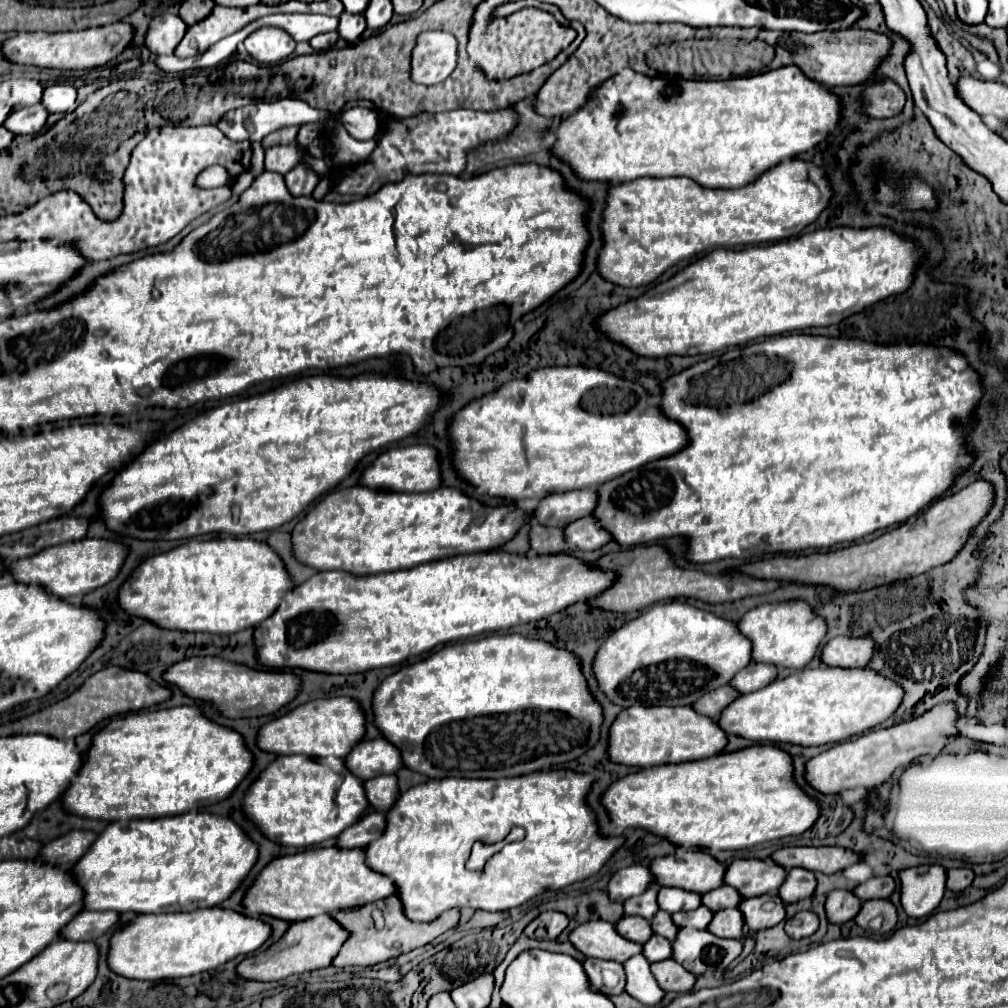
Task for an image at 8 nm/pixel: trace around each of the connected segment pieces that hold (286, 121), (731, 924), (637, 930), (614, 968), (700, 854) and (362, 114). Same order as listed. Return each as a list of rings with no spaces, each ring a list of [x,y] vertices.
[[[284,98],[284,100],[278,100],[278,102],[256,102],[256,104],[248,104],[244,108],[236,108],[232,112],[226,112],[216,128],[230,140],[234,142],[242,142],[242,140],[252,140],[252,160],[250,170],[242,173],[237,177],[236,183],[232,187],[232,195],[239,196],[248,189],[254,178],[260,175],[264,171],[264,158],[265,151],[260,142],[266,134],[282,128],[282,126],[292,126],[292,124],[310,124],[310,122],[324,122],[328,118],[328,112],[326,110],[316,110],[312,106],[308,106],[304,100],[298,100],[298,98]]]
[[[726,908],[726,910],[720,910],[714,914],[714,920],[708,926],[708,930],[716,936],[740,938],[742,926],[744,926],[744,916],[742,916],[740,908]]]
[[[624,916],[624,920],[620,920],[616,924],[616,930],[632,940],[632,942],[638,942],[638,944],[646,944],[650,938],[652,938],[652,926],[648,920],[640,918],[640,916]]]
[[[586,958],[584,970],[588,974],[590,984],[596,990],[604,992],[606,996],[614,996],[614,994],[622,994],[624,992],[626,974],[624,974],[624,966],[620,962]]]
[[[678,850],[672,856],[654,858],[650,864],[650,870],[656,872],[656,886],[678,886],[684,890],[704,894],[704,892],[710,892],[712,888],[720,888],[724,884],[726,866],[704,850]]]
[[[354,107],[341,113],[340,122],[358,140],[370,140],[378,132],[378,112],[368,108]]]

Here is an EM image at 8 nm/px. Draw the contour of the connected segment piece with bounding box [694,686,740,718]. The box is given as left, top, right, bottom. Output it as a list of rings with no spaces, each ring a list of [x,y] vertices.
[[[724,686],[724,688],[716,688],[716,692],[708,692],[708,696],[702,696],[700,700],[696,700],[694,708],[698,712],[702,712],[704,716],[712,716],[718,718],[720,712],[732,704],[736,698],[740,696],[740,692],[732,686]]]

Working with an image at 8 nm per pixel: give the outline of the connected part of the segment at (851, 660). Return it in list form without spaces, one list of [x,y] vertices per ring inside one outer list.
[[[838,636],[824,646],[822,662],[826,666],[864,668],[870,664],[874,650],[876,650],[876,640],[872,636],[862,636],[862,638]]]

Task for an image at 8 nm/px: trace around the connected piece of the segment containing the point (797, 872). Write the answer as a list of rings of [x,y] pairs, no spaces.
[[[790,868],[788,870],[788,880],[784,880],[784,886],[780,888],[780,898],[790,904],[798,902],[804,898],[810,898],[816,890],[816,876],[814,872],[808,872],[804,868]]]

